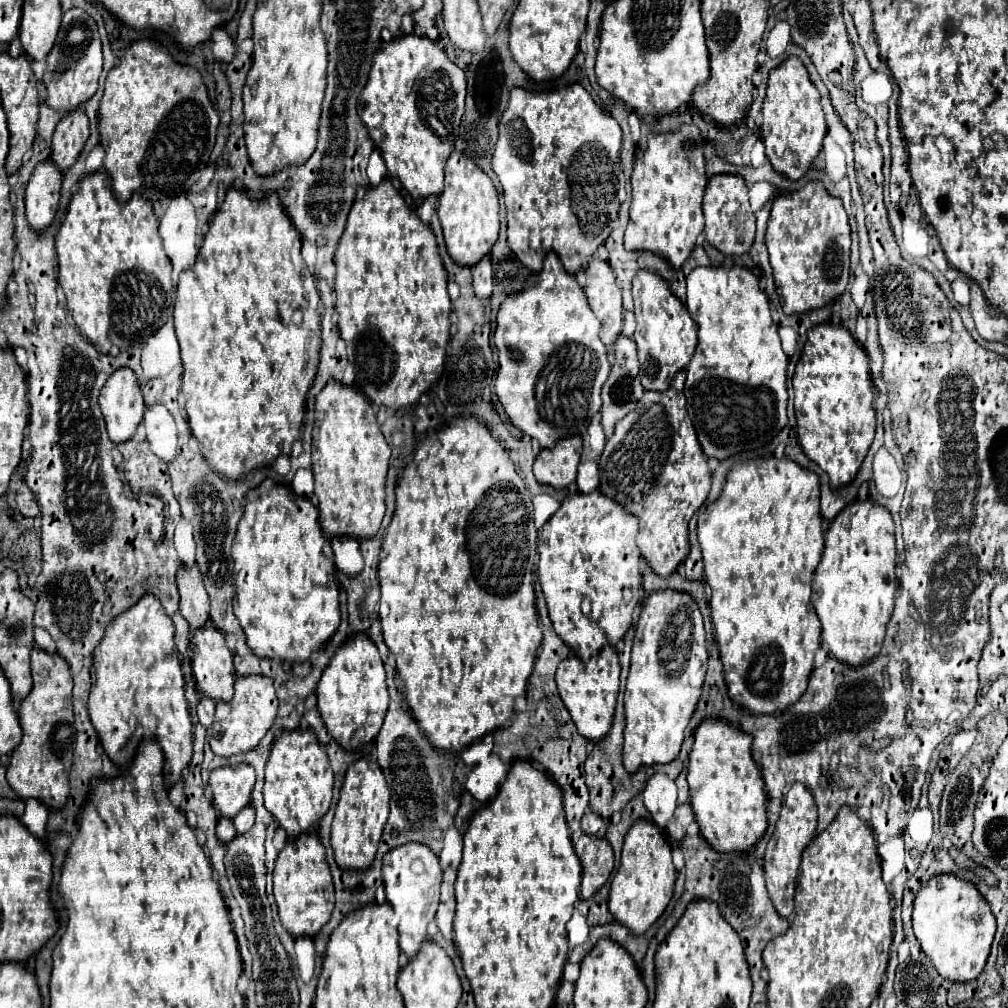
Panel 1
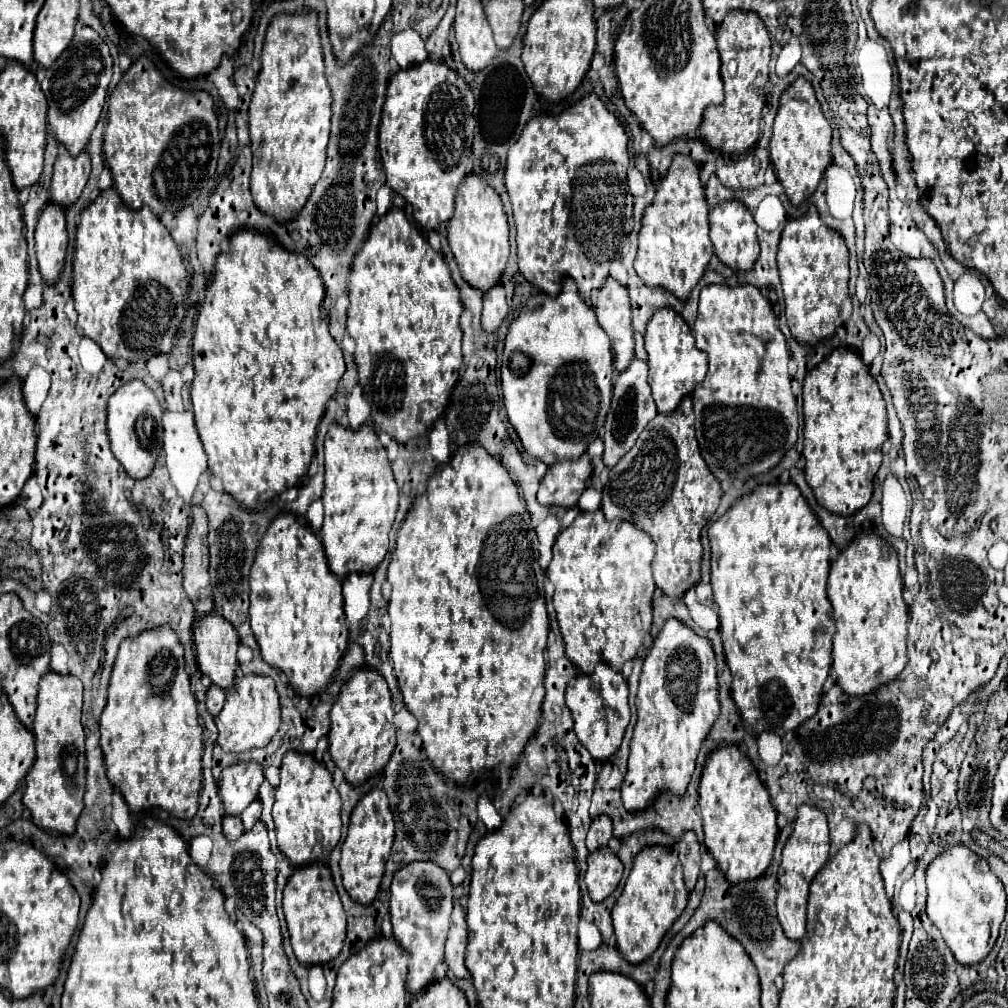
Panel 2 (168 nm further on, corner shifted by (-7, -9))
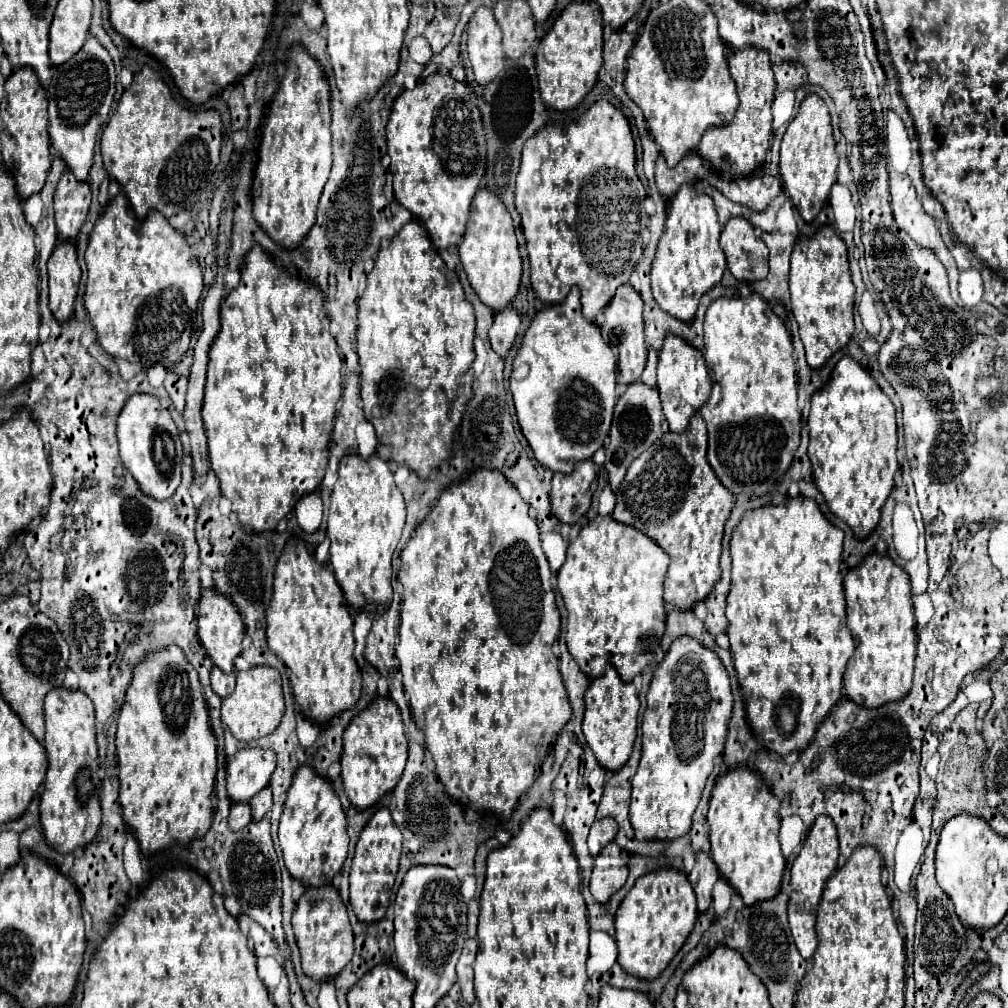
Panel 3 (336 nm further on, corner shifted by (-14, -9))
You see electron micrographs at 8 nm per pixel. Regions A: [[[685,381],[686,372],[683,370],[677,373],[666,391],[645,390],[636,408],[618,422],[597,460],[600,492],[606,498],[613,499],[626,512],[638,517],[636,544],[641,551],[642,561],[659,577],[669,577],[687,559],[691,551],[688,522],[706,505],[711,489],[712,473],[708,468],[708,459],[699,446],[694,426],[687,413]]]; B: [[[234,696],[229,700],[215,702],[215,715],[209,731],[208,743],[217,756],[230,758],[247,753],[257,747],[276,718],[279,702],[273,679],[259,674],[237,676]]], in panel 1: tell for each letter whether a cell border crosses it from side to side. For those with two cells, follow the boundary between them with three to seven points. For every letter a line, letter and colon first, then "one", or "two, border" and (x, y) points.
A: one
B: one

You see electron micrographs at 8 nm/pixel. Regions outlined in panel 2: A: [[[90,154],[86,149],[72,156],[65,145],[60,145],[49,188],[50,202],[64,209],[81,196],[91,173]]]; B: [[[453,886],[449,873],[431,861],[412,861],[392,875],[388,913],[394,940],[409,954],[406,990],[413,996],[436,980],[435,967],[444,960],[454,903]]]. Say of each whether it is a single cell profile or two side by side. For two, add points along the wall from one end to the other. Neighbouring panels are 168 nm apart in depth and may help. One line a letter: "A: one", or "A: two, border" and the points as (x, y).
A: one
B: one

